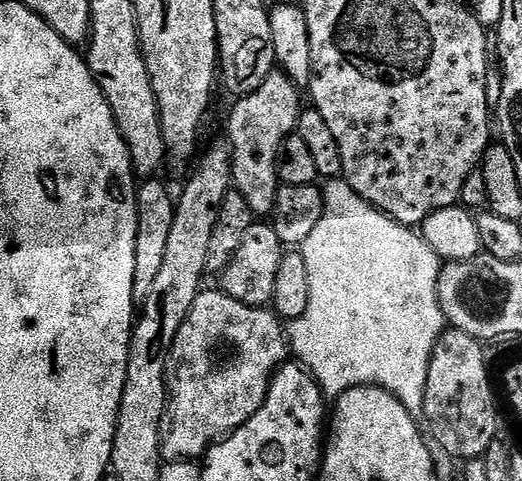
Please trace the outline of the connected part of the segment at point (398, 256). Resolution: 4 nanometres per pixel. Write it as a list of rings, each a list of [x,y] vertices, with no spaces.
[[[330,178],[322,188],[322,217],[308,234],[306,241],[300,246],[304,266],[308,266],[308,308],[300,318],[289,321],[288,348],[293,359],[301,364],[314,381],[322,388],[323,396],[337,398],[343,396],[349,388],[358,388],[362,384],[372,384],[375,388],[388,390],[402,403],[404,410],[408,410],[415,418],[424,417],[424,386],[428,382],[428,362],[434,344],[439,336],[446,331],[448,321],[438,301],[436,277],[440,267],[438,256],[422,240],[421,235],[413,227],[397,224],[390,216],[385,216],[381,210],[372,207],[352,186],[348,186],[341,178]]]

